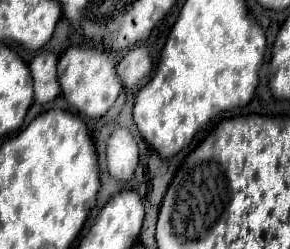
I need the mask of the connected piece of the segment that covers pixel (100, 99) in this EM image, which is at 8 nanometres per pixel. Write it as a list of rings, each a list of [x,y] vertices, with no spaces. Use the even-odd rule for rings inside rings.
[[[69,48],[57,66],[57,78],[61,84],[63,98],[67,100],[69,106],[77,108],[89,118],[101,118],[117,100],[121,94],[121,80],[117,76],[117,64],[113,62],[113,56],[109,52],[99,52],[99,50],[89,50],[89,48]]]

